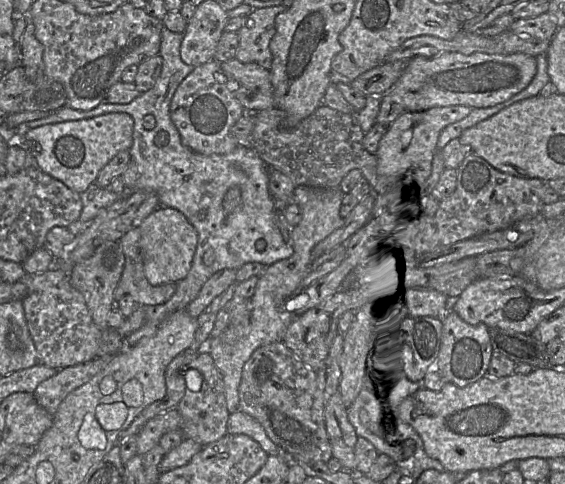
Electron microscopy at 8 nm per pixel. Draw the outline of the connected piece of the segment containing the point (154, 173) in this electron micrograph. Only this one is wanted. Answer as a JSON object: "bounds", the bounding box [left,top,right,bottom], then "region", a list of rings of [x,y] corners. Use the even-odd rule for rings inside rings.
{"bounds":[69,25,294,345],"region":[[[165,25],[162,26],[161,44],[160,44],[160,50],[159,50],[159,55],[163,59],[161,75],[160,75],[158,81],[156,82],[156,84],[154,85],[153,88],[151,88],[150,90],[148,90],[145,93],[142,93],[139,97],[135,98],[130,103],[128,103],[128,104],[110,104],[110,103],[102,102],[97,107],[95,107],[91,110],[88,110],[88,111],[76,110],[76,109],[73,109],[73,108],[69,108],[69,110],[75,110],[75,111],[79,111],[79,112],[87,112],[87,119],[93,118],[93,117],[96,117],[96,116],[100,116],[100,115],[104,115],[104,114],[107,114],[107,113],[127,113],[127,114],[129,114],[134,120],[133,144],[132,144],[129,151],[130,151],[130,155],[131,155],[131,160],[133,160],[137,164],[139,174],[140,174],[140,177],[137,180],[134,187],[133,188],[126,188],[125,187],[125,190],[123,191],[122,194],[116,194],[116,193],[110,191],[108,188],[102,188],[102,187],[98,186],[95,182],[92,183],[84,192],[82,192],[80,194],[80,198],[81,198],[81,202],[82,202],[82,211],[81,211],[81,214],[80,214],[79,221],[81,221],[83,223],[92,222],[95,219],[95,217],[98,215],[98,213],[103,208],[111,206],[116,201],[127,197],[127,195],[129,195],[130,193],[132,193],[134,191],[141,190],[141,191],[149,191],[149,192],[155,193],[157,195],[158,199],[159,199],[159,202],[160,202],[160,205],[161,205],[160,207],[171,207],[171,208],[174,208],[174,209],[180,211],[187,218],[187,220],[192,224],[192,226],[195,228],[195,230],[197,231],[197,234],[198,234],[198,241],[197,241],[196,251],[195,251],[195,254],[194,254],[194,257],[193,257],[193,260],[192,260],[191,268],[190,268],[187,276],[176,283],[177,284],[177,289],[176,289],[175,293],[173,294],[173,296],[167,302],[165,302],[163,304],[158,304],[158,305],[145,306],[146,317],[145,317],[144,324],[138,330],[131,333],[129,336],[127,336],[125,338],[125,345],[134,344],[143,337],[148,337],[148,336],[152,336],[153,334],[155,334],[155,332],[158,329],[159,325],[170,314],[174,313],[177,310],[185,309],[185,307],[192,300],[194,300],[196,298],[196,296],[200,292],[200,290],[201,290],[202,286],[204,285],[204,283],[217,271],[220,271],[220,270],[223,270],[223,269],[235,269],[235,270],[237,270],[237,269],[239,269],[240,267],[242,267],[244,264],[246,264],[248,262],[258,262],[258,263],[262,263],[265,266],[269,266],[269,265],[272,265],[273,263],[275,263],[279,260],[287,259],[287,258],[291,257],[294,253],[294,248],[293,248],[292,243],[288,243],[284,240],[283,235],[282,235],[281,230],[280,230],[280,227],[278,225],[278,210],[276,208],[276,201],[272,198],[272,196],[270,194],[270,191],[269,191],[269,167],[259,157],[259,155],[254,151],[253,148],[246,148],[246,147],[243,147],[243,146],[237,146],[232,152],[230,152],[228,154],[224,154],[224,155],[218,155],[218,154],[203,155],[203,154],[200,154],[200,153],[197,153],[197,152],[191,150],[190,148],[188,148],[188,147],[186,147],[182,144],[180,134],[179,134],[176,126],[172,122],[171,117],[170,117],[170,104],[171,104],[171,100],[172,100],[173,95],[174,95],[176,89],[178,88],[178,86],[181,84],[181,82],[195,68],[194,66],[187,65],[186,63],[184,63],[182,61],[181,57],[180,57],[180,46],[181,46],[182,40],[183,40],[183,34],[174,33],[174,32],[170,31],[167,27],[165,27]],[[148,114],[153,115],[155,117],[155,120],[156,120],[155,127],[152,130],[146,130],[143,126],[143,118]],[[231,188],[239,188],[239,190],[241,191],[241,201],[240,201],[239,205],[232,212],[226,212],[224,210],[224,207],[223,207],[223,199],[225,197],[225,194]],[[260,239],[263,239],[263,240],[266,241],[266,247],[262,251],[258,251],[256,249],[256,246],[255,246],[256,242]]]}

